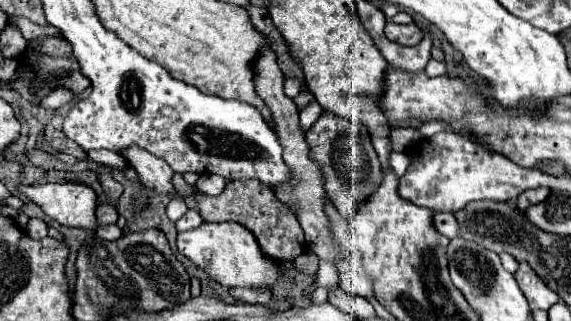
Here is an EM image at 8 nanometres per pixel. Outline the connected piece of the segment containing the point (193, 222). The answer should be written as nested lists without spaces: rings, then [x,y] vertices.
[[[188,210],[180,220],[174,222],[176,230],[178,232],[184,232],[184,230],[192,230],[192,228],[198,228],[198,224],[202,224],[202,218],[196,210]]]

